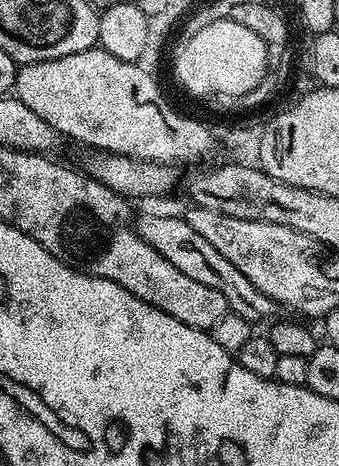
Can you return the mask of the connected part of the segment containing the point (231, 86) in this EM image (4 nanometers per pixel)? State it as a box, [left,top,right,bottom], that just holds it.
[174,18,268,98]

